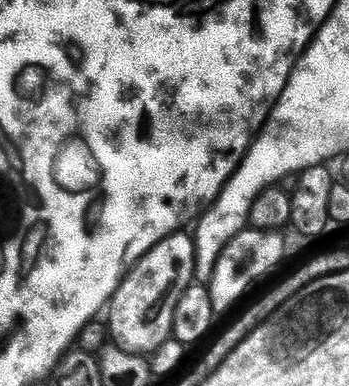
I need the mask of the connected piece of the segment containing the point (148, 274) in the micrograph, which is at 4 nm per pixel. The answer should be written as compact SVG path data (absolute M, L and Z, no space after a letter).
M189 232L168 235L148 255L144 255L130 268L108 306L110 336L129 353L154 355L174 336L176 307L184 291L195 284L196 247Z

